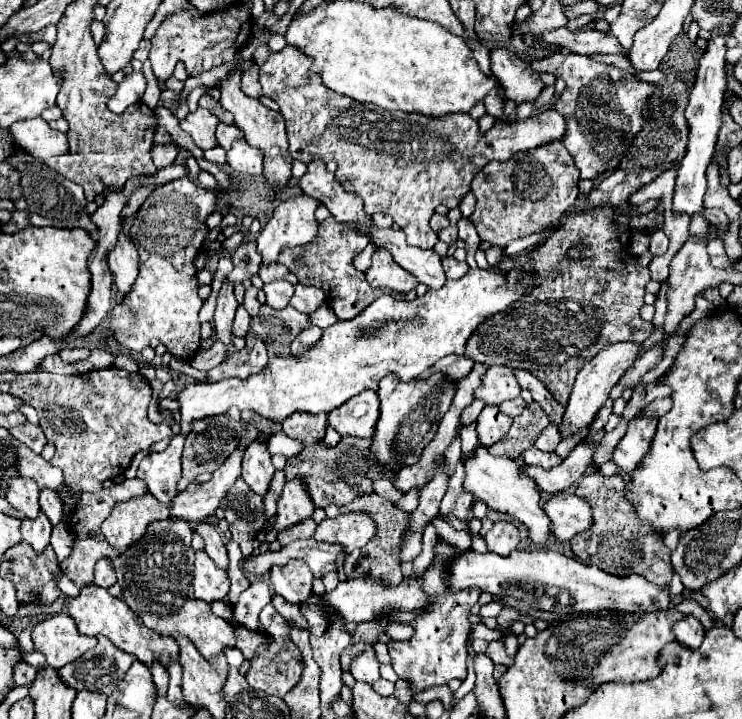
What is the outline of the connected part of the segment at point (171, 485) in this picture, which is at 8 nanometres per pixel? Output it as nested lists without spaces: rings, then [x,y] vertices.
[[[173,435],[165,451],[147,455],[137,469],[137,477],[147,483],[151,495],[155,495],[159,501],[167,505],[177,495],[177,483],[181,479],[183,443],[185,435]]]

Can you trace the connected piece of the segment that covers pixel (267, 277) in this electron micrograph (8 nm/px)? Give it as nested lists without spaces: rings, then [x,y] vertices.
[[[273,263],[273,265],[269,265],[269,267],[261,267],[261,271],[259,271],[259,277],[263,279],[263,283],[271,283],[271,281],[275,281],[275,279],[285,279],[285,281],[289,281],[289,283],[297,283],[297,279],[295,279],[295,275],[291,275],[283,265],[279,265],[279,263]]]

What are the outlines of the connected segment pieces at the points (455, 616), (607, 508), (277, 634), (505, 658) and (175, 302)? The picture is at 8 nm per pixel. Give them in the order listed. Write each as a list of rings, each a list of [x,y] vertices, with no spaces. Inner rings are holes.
[[[437,543],[435,547],[435,559],[431,567],[423,575],[423,591],[427,589],[429,595],[439,595],[435,603],[427,607],[427,611],[411,623],[415,629],[415,635],[409,641],[391,641],[389,643],[389,655],[391,655],[391,665],[399,679],[409,681],[411,695],[421,693],[425,689],[431,689],[435,685],[447,685],[451,679],[465,679],[467,677],[467,641],[471,633],[471,607],[479,601],[481,591],[449,591],[443,587],[443,555],[451,555],[453,549],[451,545]]]
[[[589,471],[579,479],[575,495],[585,497],[593,509],[593,527],[571,539],[571,549],[583,563],[597,565],[599,569],[621,577],[637,573],[661,589],[669,587],[673,577],[671,549],[663,543],[659,535],[655,535],[655,531],[649,525],[641,523],[641,519],[635,513],[635,507],[631,507],[631,503],[625,497],[625,481],[621,475],[605,477],[599,471]]]
[[[267,605],[261,615],[261,627],[273,635],[273,645],[259,651],[259,655],[255,655],[255,659],[251,659],[251,669],[249,673],[245,675],[247,683],[257,689],[257,691],[263,691],[263,693],[269,693],[269,695],[277,695],[277,697],[285,697],[299,681],[301,681],[301,673],[303,673],[303,657],[301,657],[301,651],[299,647],[291,641],[289,637],[289,625],[287,621],[273,609],[273,605]]]
[[[505,635],[501,639],[497,639],[497,641],[491,641],[489,647],[487,647],[487,651],[485,651],[485,655],[489,655],[493,663],[501,663],[501,665],[507,665],[509,667],[513,663],[513,659],[505,653],[503,643],[505,643]]]
[[[183,177],[155,187],[135,213],[129,237],[139,251],[139,277],[123,305],[115,305],[111,311],[111,331],[123,347],[141,351],[151,339],[159,339],[169,353],[181,359],[189,359],[199,351],[197,313],[203,299],[197,293],[199,283],[193,261],[207,243],[209,227],[205,221],[215,213],[219,195],[219,189],[203,189]]]

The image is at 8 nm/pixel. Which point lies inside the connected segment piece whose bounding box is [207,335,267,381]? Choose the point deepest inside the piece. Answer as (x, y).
(252, 358)

